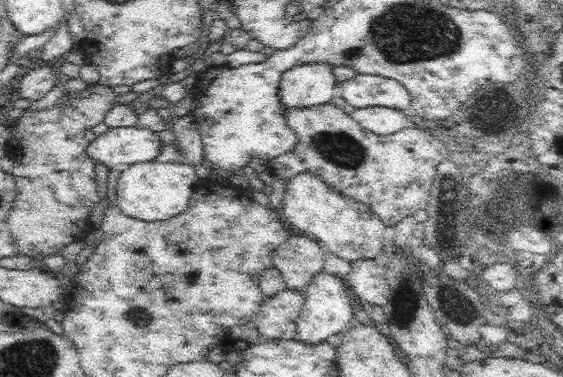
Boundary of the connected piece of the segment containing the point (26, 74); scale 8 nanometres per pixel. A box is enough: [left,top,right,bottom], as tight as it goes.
[16,64,57,101]

